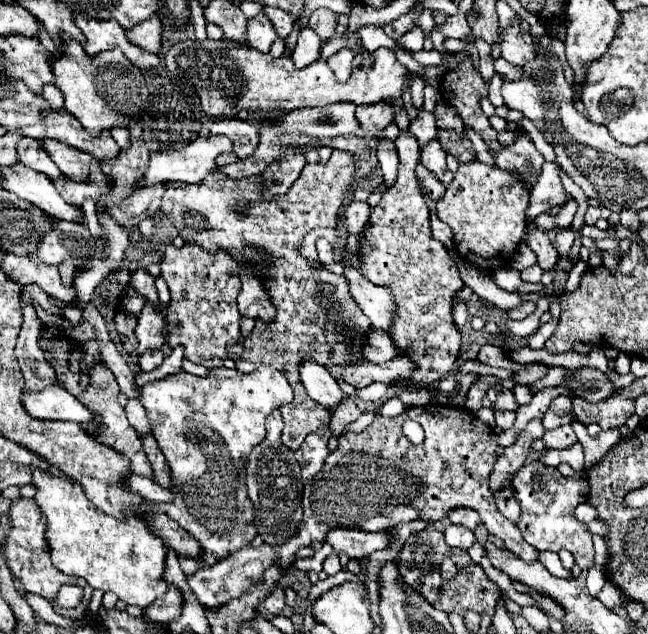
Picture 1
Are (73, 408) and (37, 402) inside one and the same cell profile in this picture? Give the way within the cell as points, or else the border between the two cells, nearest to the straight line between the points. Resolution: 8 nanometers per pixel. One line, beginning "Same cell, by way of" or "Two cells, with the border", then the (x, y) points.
Same cell, by way of (55, 402)

